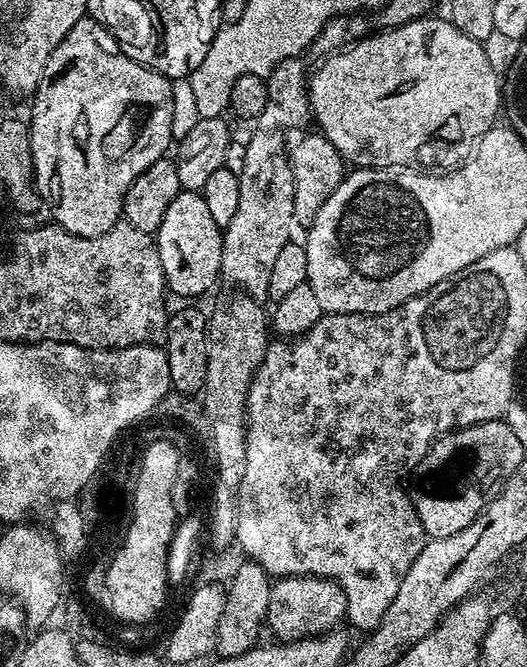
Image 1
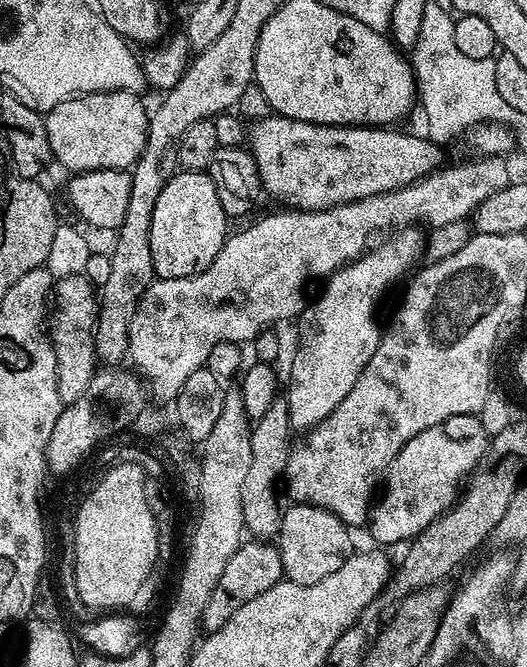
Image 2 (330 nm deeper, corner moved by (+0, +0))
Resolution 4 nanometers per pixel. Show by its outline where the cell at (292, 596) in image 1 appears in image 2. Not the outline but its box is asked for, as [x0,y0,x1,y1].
[278,503,354,586]

